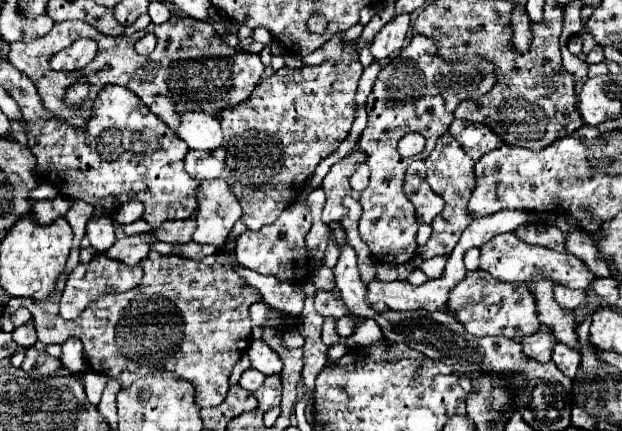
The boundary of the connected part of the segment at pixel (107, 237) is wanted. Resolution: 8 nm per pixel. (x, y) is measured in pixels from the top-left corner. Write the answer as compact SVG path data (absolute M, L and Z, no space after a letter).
M109 216L91 218L87 224L87 238L91 240L91 246L97 252L103 252L107 244L115 242L115 226Z

